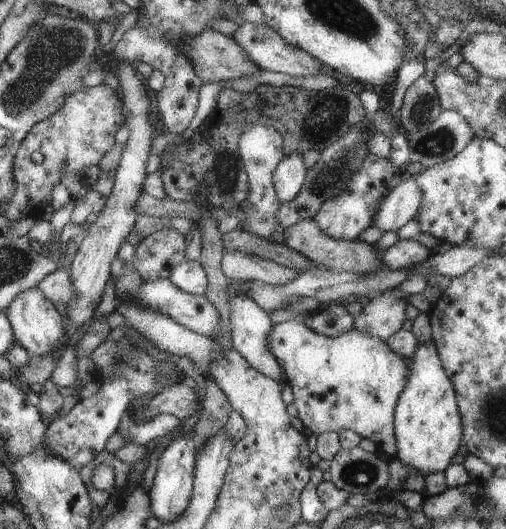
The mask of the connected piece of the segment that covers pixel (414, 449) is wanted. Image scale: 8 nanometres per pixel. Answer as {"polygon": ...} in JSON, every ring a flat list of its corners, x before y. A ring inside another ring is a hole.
{"polygon":[[433,338,429,342,417,344,415,354,407,359,407,366,407,384,401,390,395,413,397,459,411,468,419,468,423,476,435,472,444,473,451,458,458,454,457,450,463,440,463,422,452,378,445,372]]}

